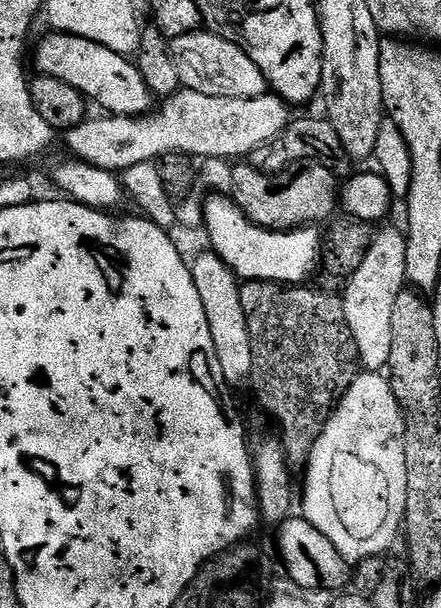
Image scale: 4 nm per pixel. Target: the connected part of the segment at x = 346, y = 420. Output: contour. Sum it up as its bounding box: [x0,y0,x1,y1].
[303,371,408,563]

